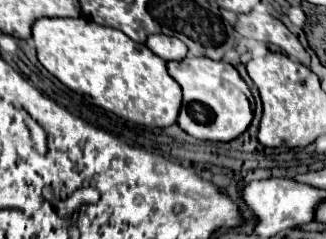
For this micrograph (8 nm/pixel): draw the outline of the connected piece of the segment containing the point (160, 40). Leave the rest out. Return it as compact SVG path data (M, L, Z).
M151 35L147 39L147 47L155 55L159 55L161 59L165 59L165 61L171 61L171 59L181 61L187 55L185 45L177 37L167 37L167 35Z

